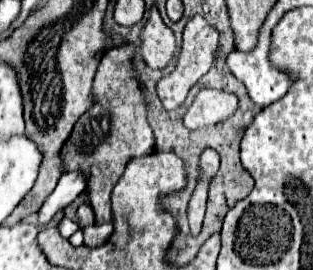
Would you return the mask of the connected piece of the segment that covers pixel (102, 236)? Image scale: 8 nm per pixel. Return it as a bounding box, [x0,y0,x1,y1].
[83,224,113,248]

